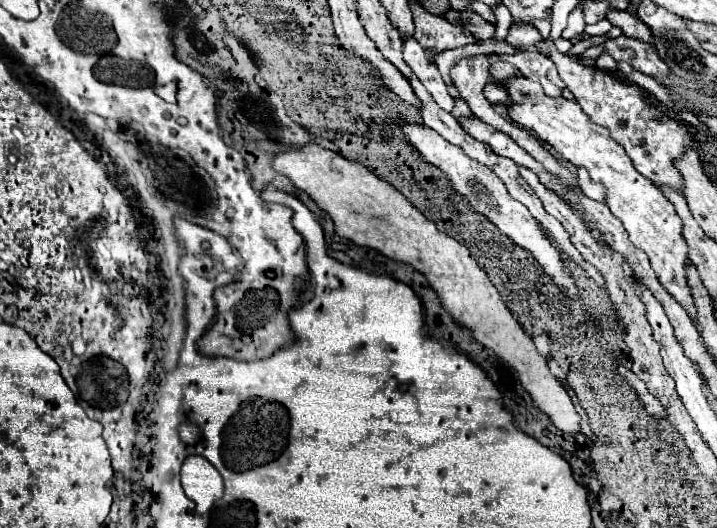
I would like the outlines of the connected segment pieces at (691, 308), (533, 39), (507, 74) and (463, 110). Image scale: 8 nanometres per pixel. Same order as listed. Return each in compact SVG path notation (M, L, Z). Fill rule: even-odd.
M527 78L509 80L503 82L503 86L509 90L513 100L513 106L509 106L509 118L513 122L527 130L533 130L541 140L551 144L563 158L567 158L575 166L585 166L591 178L607 188L609 210L623 222L625 230L629 232L629 240L649 256L651 268L655 270L659 282L687 310L689 318L695 324L697 308L687 284L689 246L683 240L683 222L677 216L673 204L649 178L635 170L623 146L611 138L607 128L593 124L575 100L549 98L537 82Z
M513 24L509 28L509 34L507 34L507 40L509 44L517 44L517 46L535 46L543 40L541 32L529 24Z
M496 61L490 65L489 72L495 81L507 80L510 78L522 77L521 73L512 64Z
M457 98L455 100L455 108L453 108L453 118L457 120L457 122L461 122L463 118L471 118L471 110L469 110L469 106L461 100L461 98Z

